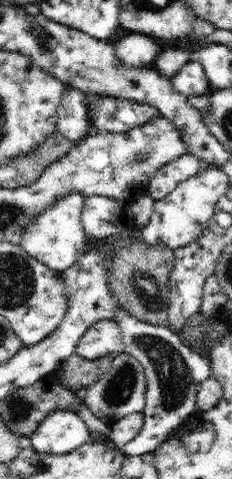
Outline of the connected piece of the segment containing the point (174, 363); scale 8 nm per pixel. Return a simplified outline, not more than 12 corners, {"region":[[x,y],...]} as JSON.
{"region":[[121,310],[121,350],[146,377],[145,421],[121,450],[152,454],[199,411],[210,351]]}

